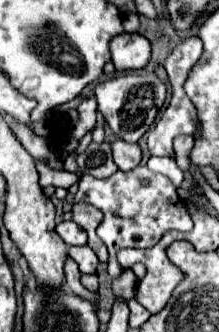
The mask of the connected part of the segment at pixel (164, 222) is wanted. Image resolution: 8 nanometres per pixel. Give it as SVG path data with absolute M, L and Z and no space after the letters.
M143 164L129 172L117 170L105 180L81 174L75 202L87 202L103 212L97 234L109 248L109 276L113 280L123 274L123 266L117 260L117 252L121 248L151 248L167 230L191 230L189 210L179 198L177 188L169 182L169 178L151 172Z

